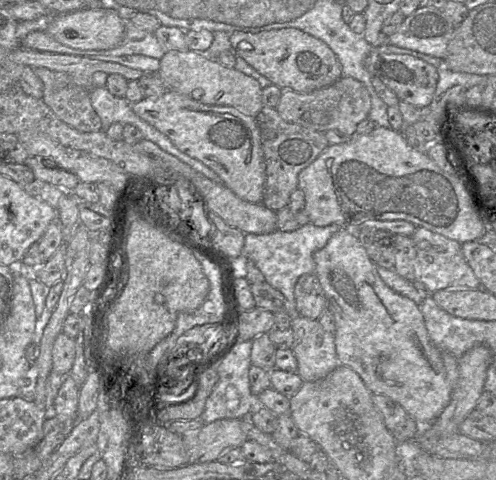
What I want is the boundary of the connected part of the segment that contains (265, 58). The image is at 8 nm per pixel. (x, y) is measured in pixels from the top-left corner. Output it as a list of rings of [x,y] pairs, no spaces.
[[[282,28],[249,33],[234,31],[229,35],[232,49],[258,73],[281,89],[300,93],[326,87],[342,75],[336,54],[322,40],[297,28]]]

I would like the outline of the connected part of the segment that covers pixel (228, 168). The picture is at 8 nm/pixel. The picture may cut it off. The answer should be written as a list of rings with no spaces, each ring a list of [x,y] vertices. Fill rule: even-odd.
[[[175,91],[144,98],[132,103],[131,108],[137,116],[167,136],[181,152],[215,171],[223,184],[239,198],[254,204],[262,203],[266,164],[256,118],[234,107],[207,105]]]

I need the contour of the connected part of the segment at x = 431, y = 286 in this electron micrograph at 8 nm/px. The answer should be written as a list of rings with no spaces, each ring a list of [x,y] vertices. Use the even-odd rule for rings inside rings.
[[[416,227],[411,238],[416,249],[415,280],[421,282],[429,294],[446,288],[469,287],[476,289],[480,286],[480,281],[467,263],[459,242],[423,227]]]

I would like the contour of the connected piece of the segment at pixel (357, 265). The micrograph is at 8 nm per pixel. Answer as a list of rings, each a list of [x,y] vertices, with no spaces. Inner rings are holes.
[[[340,228],[322,249],[315,252],[314,261],[327,309],[335,318],[338,363],[356,372],[372,394],[385,395],[400,404],[422,428],[431,424],[449,404],[453,387],[446,379],[441,350],[430,340],[419,306],[385,284],[352,228]]]

